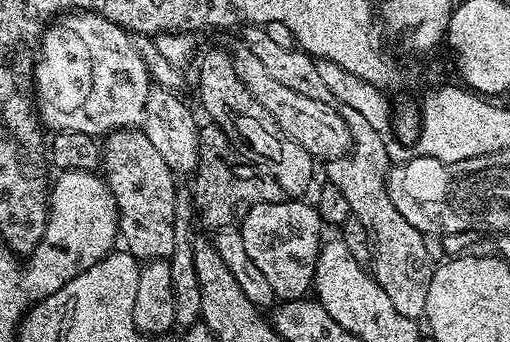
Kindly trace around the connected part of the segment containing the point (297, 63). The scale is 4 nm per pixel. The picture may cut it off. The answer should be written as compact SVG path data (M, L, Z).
M247 27L242 33L245 45L251 49L253 55L261 59L269 75L273 75L273 78L292 91L328 104L348 124L353 152L326 162L326 180L335 185L337 191L341 191L341 195L345 195L352 217L356 217L365 225L371 244L369 269L381 291L389 295L393 307L397 307L401 315L412 319L422 318L425 299L429 299L429 283L433 272L431 257L427 254L429 241L397 211L389 197L387 190L389 163L387 163L387 145L383 142L386 141L384 134L373 131L373 127L369 127L367 120L354 107L345 107L345 103L341 103L329 92L329 87L325 87L324 81L321 80L321 75L317 75L316 58L311 54L304 53L299 47L290 49L289 46L282 45L277 38L270 37L267 34L270 32L263 27Z

